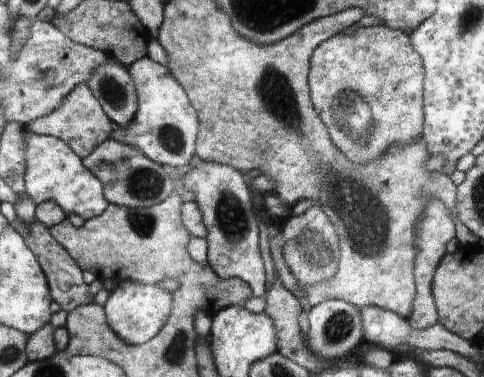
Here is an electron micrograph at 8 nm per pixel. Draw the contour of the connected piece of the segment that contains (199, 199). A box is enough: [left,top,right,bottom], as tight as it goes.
[182,161,267,296]

